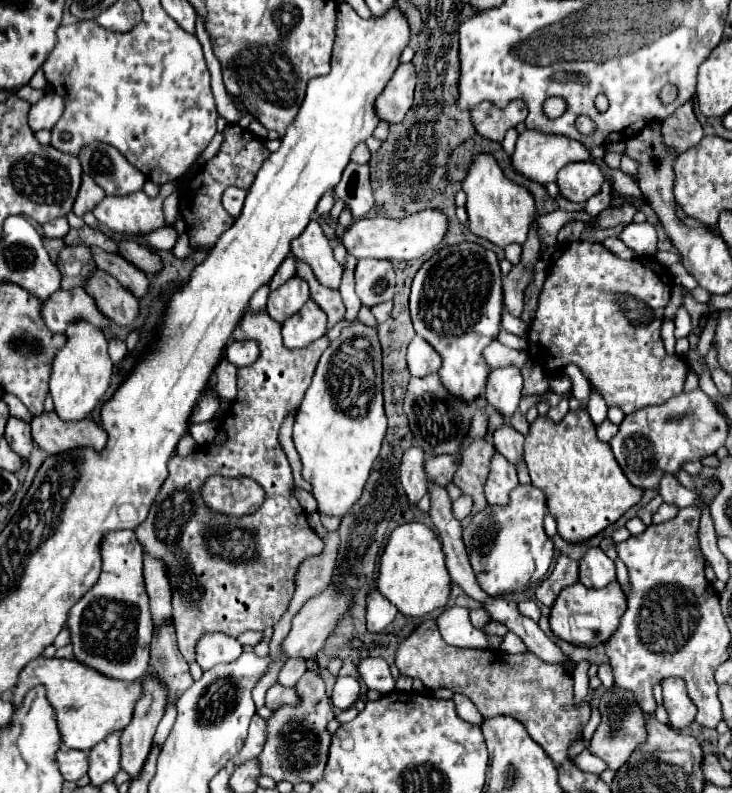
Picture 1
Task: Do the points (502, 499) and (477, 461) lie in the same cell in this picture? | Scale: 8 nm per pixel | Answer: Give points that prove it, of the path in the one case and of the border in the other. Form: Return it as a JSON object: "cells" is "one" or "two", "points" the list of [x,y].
{"cells":"two","points":[[487,504],[487,499],[485,498],[485,482],[489,473],[490,459],[492,458],[493,452],[496,452]]}

